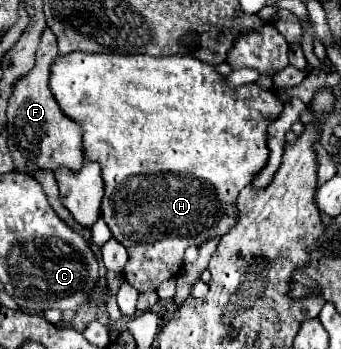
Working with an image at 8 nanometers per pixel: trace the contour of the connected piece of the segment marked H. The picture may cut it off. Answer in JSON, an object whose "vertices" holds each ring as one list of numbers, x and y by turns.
{"vertices":[[59,54,59,58,51,64,51,78,49,78,51,92,55,94,55,100,59,102,59,108,63,114,69,114,73,122,77,122,83,130,83,158,95,160,101,164,101,178,105,182,105,194,101,200,101,218,109,226,113,238,125,246,129,260,123,270,125,280,137,290,137,292,149,292,157,290,161,282,175,278,181,270,181,258,183,252,195,244,201,246,213,236,223,236,235,222,237,222,237,208,235,200,241,188,251,184,255,174,267,164,269,148,267,148,267,126,281,114,283,104,277,100,277,96,271,90,263,90,257,84,245,84,239,88,229,88,223,82,223,76,215,72,213,66,199,62,191,56,121,56,121,54]]}

